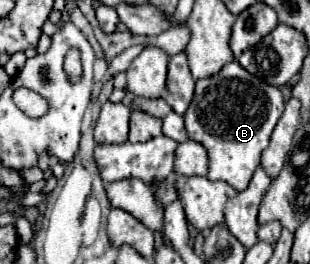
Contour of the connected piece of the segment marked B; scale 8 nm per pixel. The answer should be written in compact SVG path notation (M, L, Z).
M236 59L226 63L216 75L198 79L194 99L184 113L184 125L188 137L202 143L208 151L208 177L226 181L236 191L244 191L254 169L260 165L260 155L268 147L282 111L282 91L250 75Z

